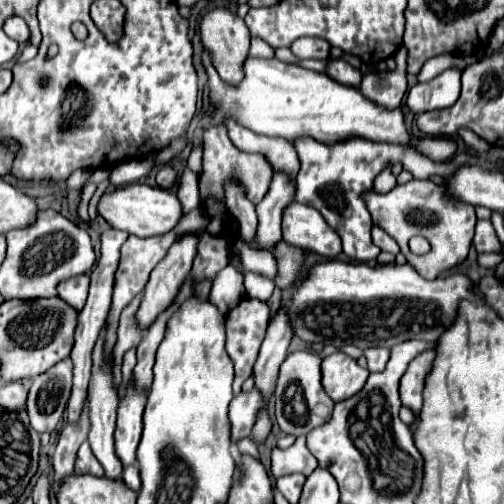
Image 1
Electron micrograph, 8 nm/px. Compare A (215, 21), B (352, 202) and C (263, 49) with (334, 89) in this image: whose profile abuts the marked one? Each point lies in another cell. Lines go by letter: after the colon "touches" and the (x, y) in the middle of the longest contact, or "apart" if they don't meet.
A: touches (217, 72)
B: touches (374, 141)
C: touches (261, 58)

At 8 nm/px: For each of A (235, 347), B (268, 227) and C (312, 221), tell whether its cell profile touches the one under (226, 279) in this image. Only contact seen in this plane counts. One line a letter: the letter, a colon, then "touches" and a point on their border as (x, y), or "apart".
A: touches (235, 306)
B: apart
C: apart

